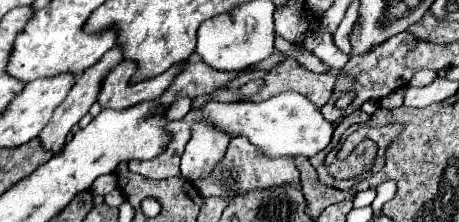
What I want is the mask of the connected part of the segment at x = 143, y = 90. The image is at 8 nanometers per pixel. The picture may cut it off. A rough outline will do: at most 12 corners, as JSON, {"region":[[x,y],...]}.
{"region":[[123,60],[101,82],[101,108],[157,100],[185,64],[129,84],[137,64]]}

